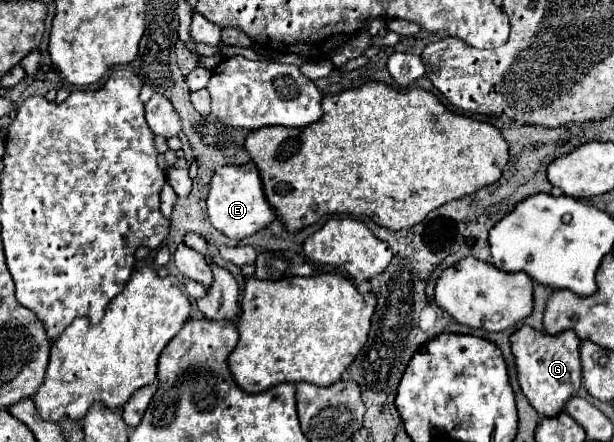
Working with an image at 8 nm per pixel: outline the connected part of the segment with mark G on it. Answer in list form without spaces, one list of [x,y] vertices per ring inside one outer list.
[[[523,325],[511,335],[511,349],[517,365],[517,379],[523,395],[533,409],[543,417],[553,417],[563,411],[569,397],[581,387],[581,363],[579,363],[579,339],[573,331],[561,331],[559,335],[541,333]]]

